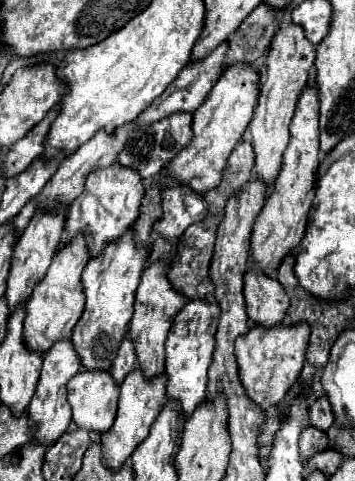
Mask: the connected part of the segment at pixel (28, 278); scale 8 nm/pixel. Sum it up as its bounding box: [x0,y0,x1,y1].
[6,213,66,311]

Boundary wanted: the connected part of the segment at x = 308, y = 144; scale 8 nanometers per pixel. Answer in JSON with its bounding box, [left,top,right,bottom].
[250,85,320,275]

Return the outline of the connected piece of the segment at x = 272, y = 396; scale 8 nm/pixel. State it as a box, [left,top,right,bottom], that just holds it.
[236,321,310,409]

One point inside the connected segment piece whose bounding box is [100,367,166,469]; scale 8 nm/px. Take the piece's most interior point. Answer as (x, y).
(140, 402)

